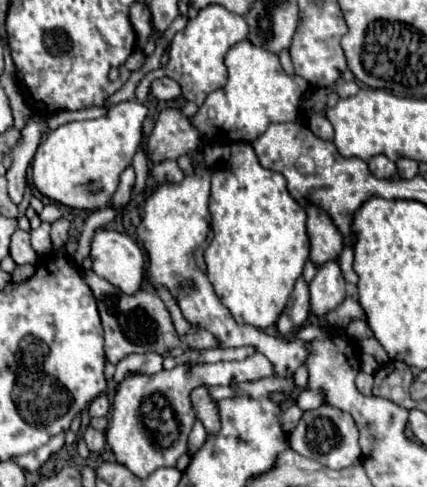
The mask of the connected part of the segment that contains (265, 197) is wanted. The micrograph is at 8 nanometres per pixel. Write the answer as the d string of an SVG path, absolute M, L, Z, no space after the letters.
M232 143L232 153L228 159L228 169L216 171L212 175L212 195L210 195L210 213L212 213L212 231L214 239L204 251L208 279L222 301L224 307L232 313L236 323L252 325L266 329L276 323L280 317L296 279L302 275L304 263L308 259L308 235L306 235L306 211L294 201L286 189L284 177L280 173L264 169L258 163L258 157L250 143Z

